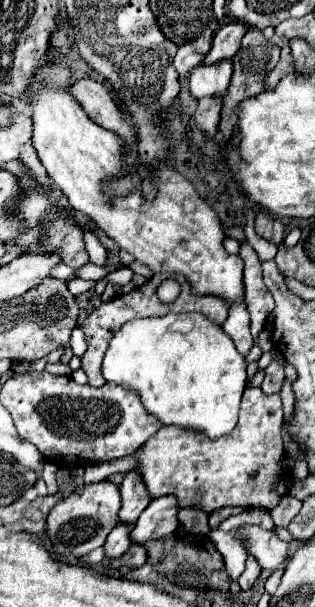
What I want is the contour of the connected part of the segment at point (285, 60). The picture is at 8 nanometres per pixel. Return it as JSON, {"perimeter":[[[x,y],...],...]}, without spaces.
{"perimeter":[[[286,44],[282,48],[282,56],[280,56],[280,62],[278,66],[268,74],[266,82],[268,82],[268,88],[274,88],[286,74],[290,74],[294,70],[294,60],[292,60],[292,54],[290,54],[290,46]]]}

